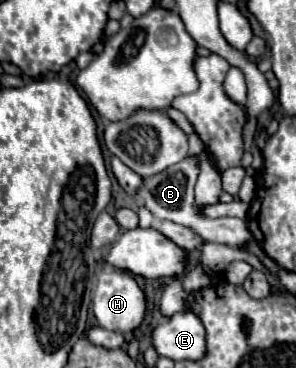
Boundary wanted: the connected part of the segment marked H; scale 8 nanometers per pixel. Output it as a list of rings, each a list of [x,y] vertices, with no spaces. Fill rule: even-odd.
[[[103,269],[97,281],[97,289],[93,295],[93,313],[97,317],[97,323],[103,329],[109,331],[119,331],[119,333],[129,333],[135,331],[143,319],[145,319],[145,311],[147,311],[147,299],[145,293],[141,291],[141,287],[137,285],[137,281],[133,279],[131,273],[125,271],[113,271],[113,269]]]

